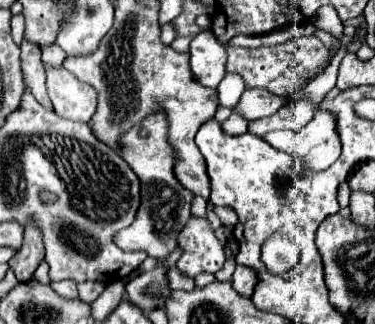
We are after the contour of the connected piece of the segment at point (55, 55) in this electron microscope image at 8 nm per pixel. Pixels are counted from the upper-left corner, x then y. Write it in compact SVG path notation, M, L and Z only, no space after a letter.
M54 43L52 46L41 48L41 59L44 63L48 63L54 67L60 67L66 57L64 51Z

